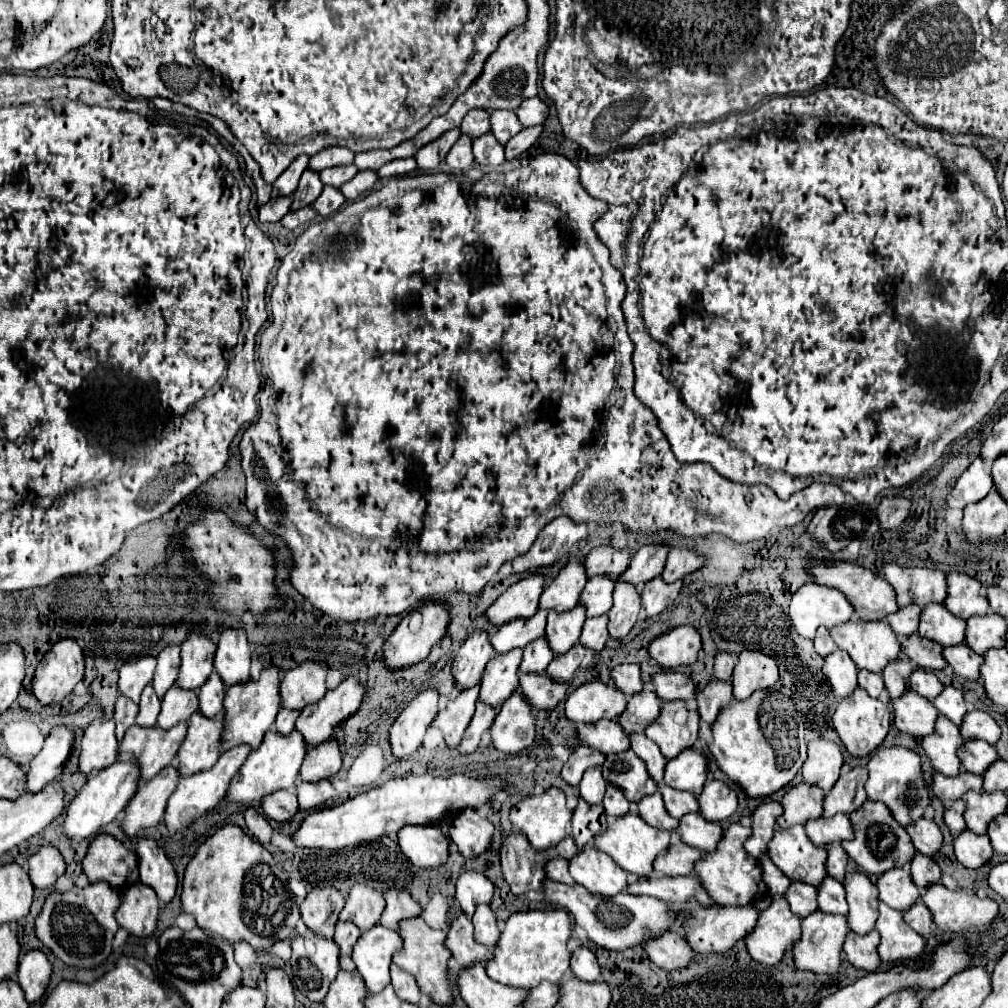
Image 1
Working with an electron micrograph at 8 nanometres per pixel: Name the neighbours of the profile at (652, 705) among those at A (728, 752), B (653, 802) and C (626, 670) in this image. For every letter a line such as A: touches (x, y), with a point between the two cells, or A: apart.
A: apart
B: apart
C: touches (635, 692)

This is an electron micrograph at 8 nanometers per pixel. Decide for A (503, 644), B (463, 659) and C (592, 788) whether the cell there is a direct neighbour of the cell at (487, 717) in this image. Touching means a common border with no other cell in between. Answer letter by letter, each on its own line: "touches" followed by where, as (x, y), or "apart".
A: apart
B: apart
C: apart

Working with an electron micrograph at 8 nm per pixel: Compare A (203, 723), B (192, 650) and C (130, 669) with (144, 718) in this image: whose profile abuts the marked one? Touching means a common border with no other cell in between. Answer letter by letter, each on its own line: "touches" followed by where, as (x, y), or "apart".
A: apart
B: apart
C: touches (142, 691)

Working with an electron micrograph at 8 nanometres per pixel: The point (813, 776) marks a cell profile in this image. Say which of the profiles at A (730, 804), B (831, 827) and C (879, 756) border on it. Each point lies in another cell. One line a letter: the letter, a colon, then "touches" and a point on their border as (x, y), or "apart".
A: apart
B: apart
C: apart

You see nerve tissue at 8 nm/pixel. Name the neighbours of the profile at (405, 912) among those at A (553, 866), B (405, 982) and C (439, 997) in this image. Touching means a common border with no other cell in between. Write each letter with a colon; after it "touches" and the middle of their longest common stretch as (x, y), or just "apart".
A: apart
B: apart
C: touches (406, 918)

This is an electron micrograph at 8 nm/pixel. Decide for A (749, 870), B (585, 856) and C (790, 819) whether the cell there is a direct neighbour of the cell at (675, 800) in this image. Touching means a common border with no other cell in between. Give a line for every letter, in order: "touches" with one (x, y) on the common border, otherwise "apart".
A: apart
B: apart
C: apart

